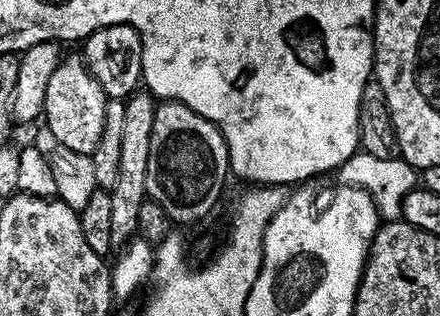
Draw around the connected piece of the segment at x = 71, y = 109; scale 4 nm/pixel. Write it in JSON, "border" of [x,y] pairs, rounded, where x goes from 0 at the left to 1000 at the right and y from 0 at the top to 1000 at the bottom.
{"border":[[[184,174],[134,187],[127,222],[118,222],[118,247],[109,247],[109,285],[100,294],[95,348],[102,402],[114,405],[127,440],[155,462],[155,475],[205,494],[218,475],[218,449],[227,449],[227,424],[236,411],[243,313],[227,259],[209,247]]]}

